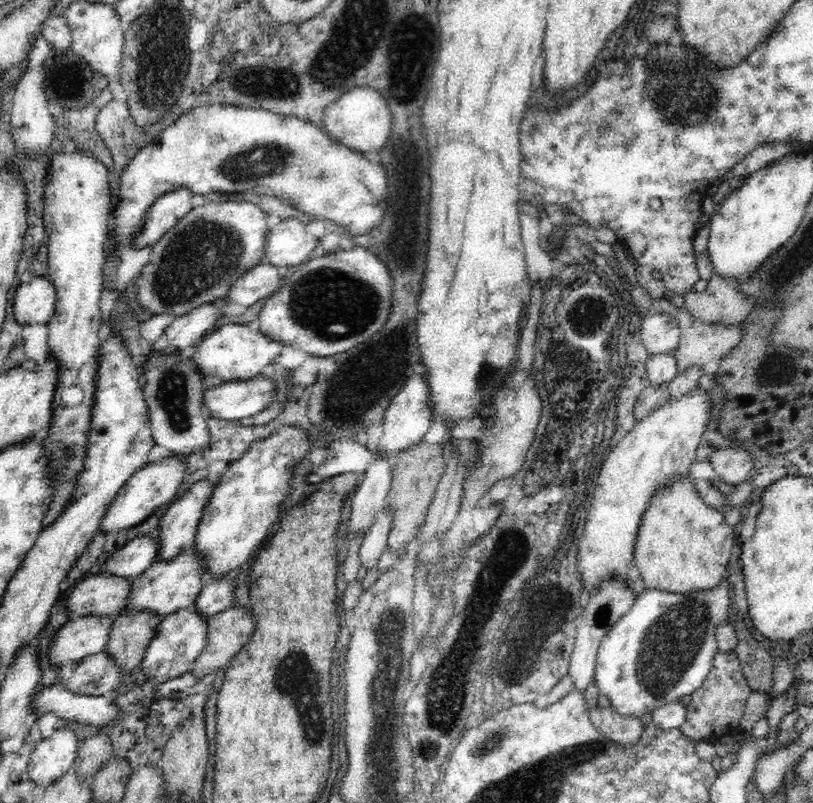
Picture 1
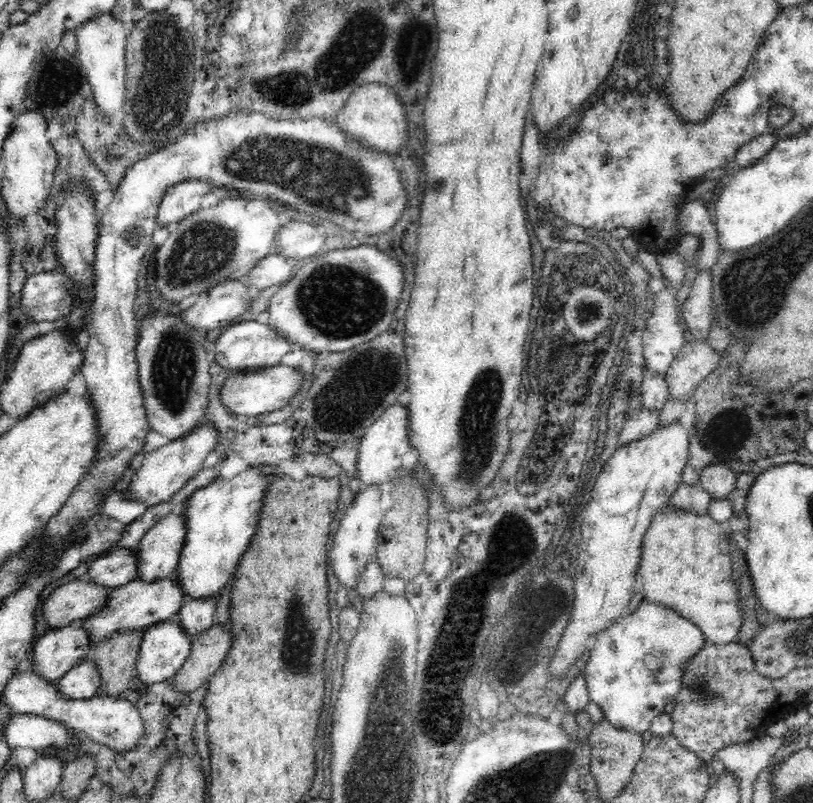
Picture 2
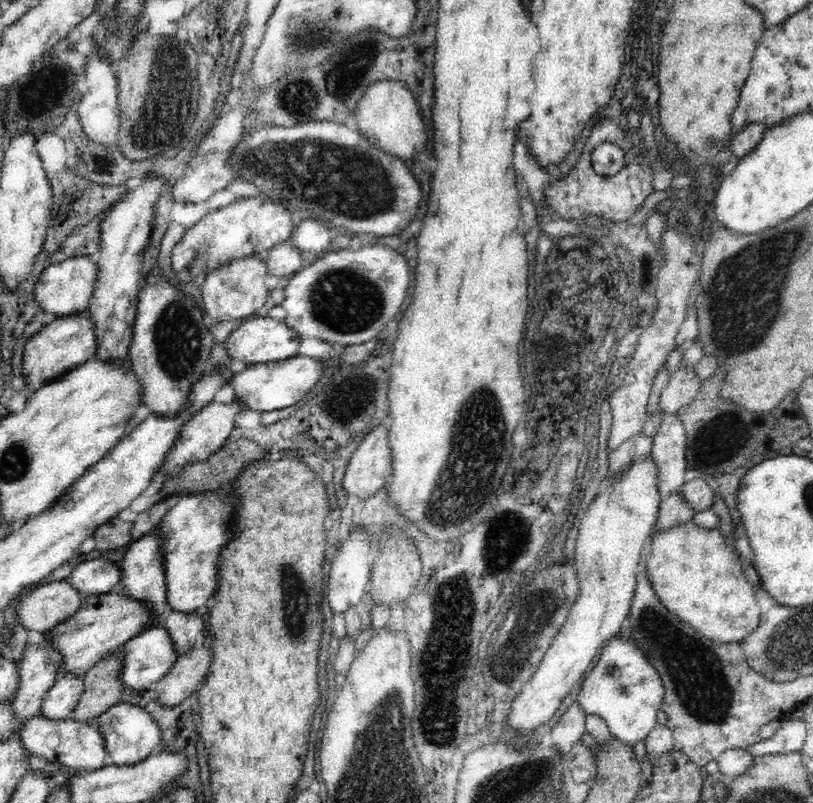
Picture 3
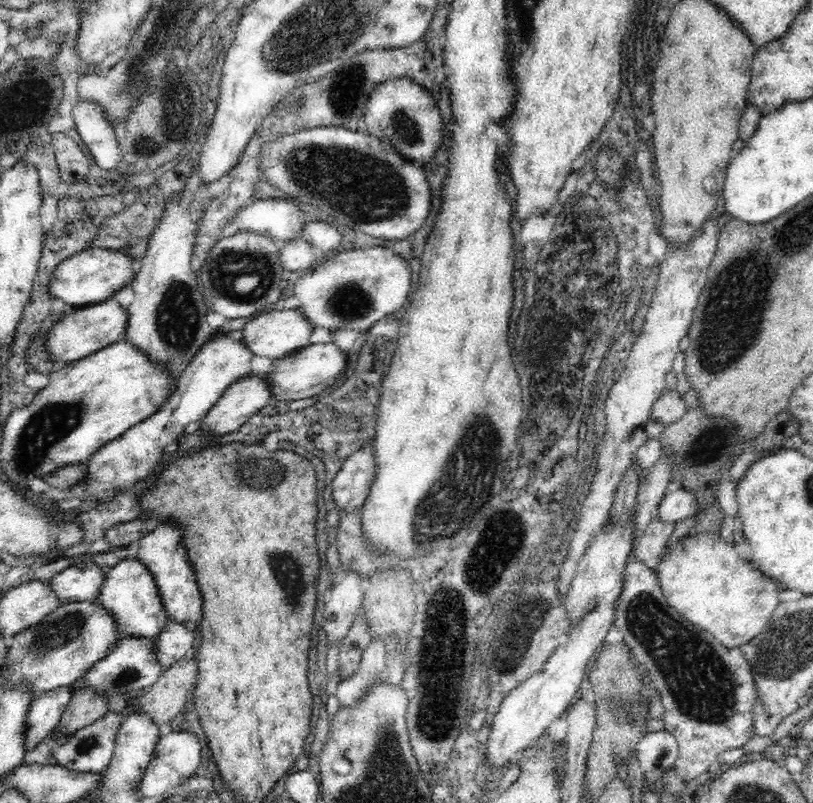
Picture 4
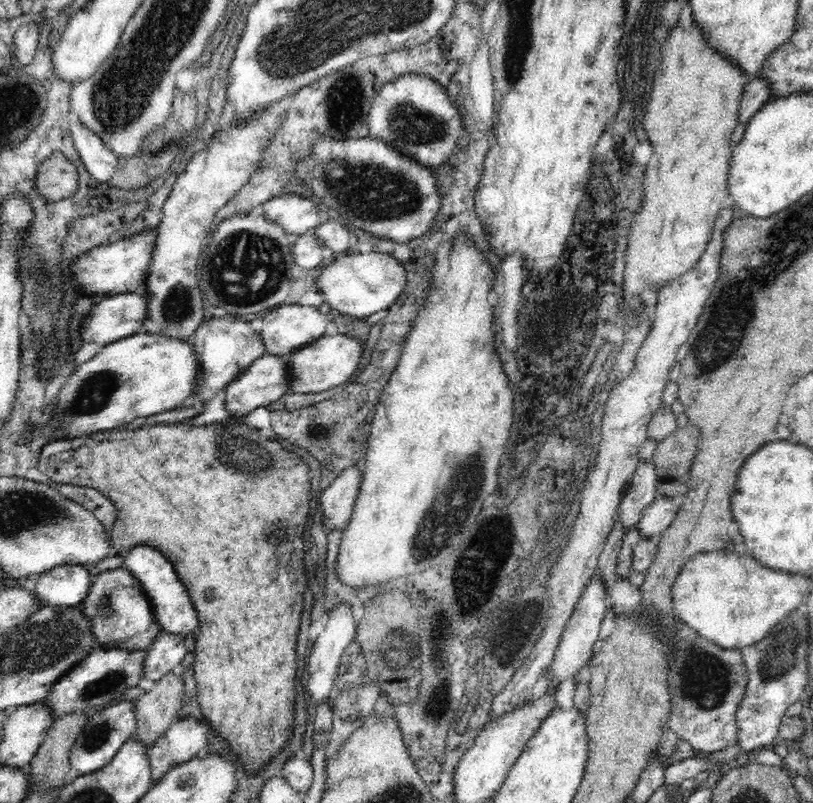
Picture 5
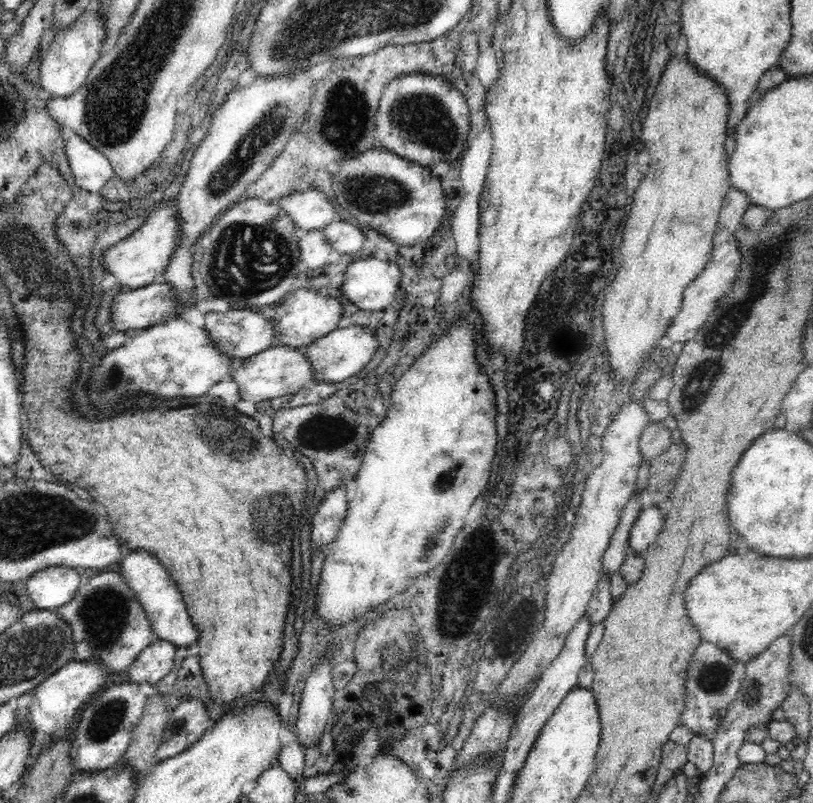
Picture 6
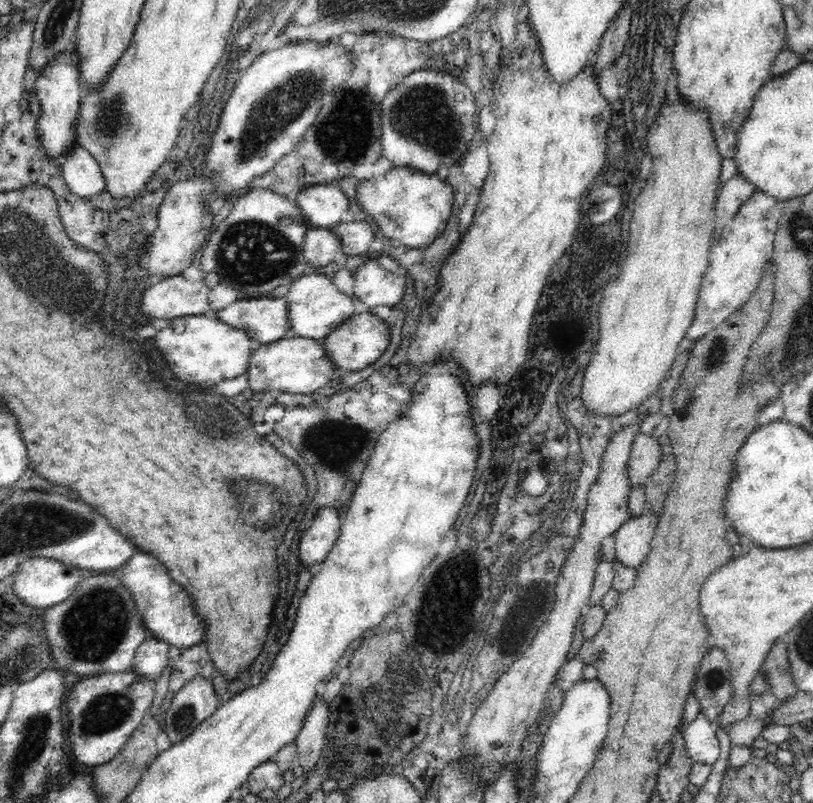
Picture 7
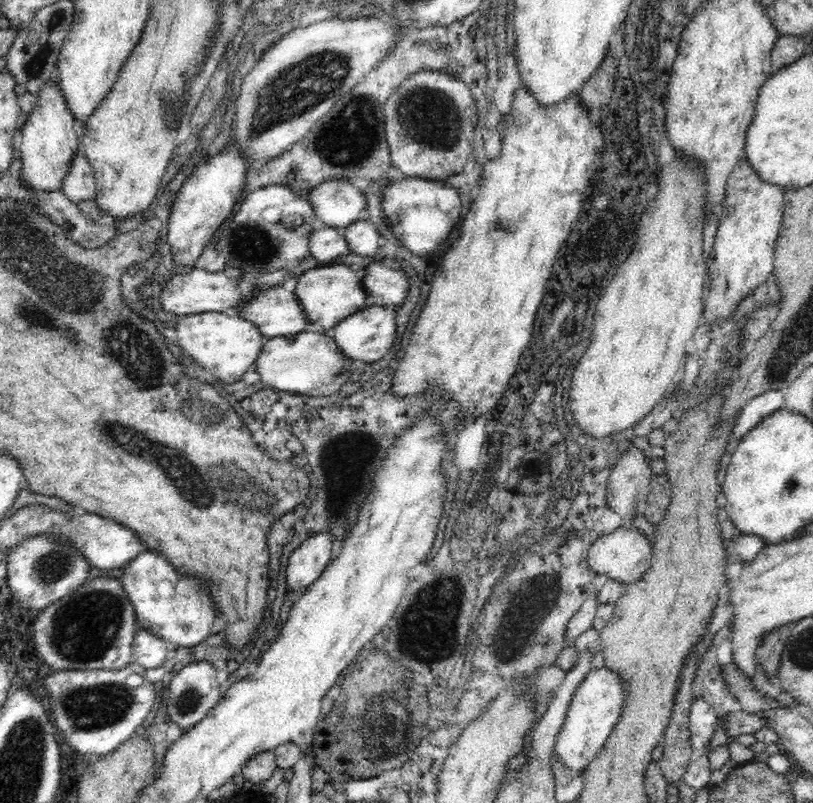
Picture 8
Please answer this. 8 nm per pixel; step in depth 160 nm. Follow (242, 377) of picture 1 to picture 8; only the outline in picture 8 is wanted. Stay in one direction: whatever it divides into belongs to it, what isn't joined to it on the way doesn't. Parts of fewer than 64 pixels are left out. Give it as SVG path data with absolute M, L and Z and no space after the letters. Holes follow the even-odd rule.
M334 262L314 266L304 271L298 281L294 294L308 324L318 324L329 329L343 318L348 318L352 313L365 307L366 296L365 290L362 289L362 281L350 266Z

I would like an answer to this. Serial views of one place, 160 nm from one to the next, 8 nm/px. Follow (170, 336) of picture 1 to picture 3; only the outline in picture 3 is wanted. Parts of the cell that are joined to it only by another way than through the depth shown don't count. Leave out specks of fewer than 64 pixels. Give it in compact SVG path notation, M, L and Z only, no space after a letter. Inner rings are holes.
M266 252L256 253L246 260L232 262L208 274L201 290L204 304L202 314L212 326L236 318L246 318L250 314L256 314L264 306L269 294L265 283L271 276L266 269L265 256Z

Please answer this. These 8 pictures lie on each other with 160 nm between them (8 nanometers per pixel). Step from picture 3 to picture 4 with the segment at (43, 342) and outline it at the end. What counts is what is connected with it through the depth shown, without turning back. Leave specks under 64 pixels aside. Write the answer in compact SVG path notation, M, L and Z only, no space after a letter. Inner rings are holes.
M110 297L94 306L86 306L78 312L72 312L62 322L58 322L48 334L48 352L54 360L73 363L116 342L118 336L125 334L127 326L128 313L118 301Z

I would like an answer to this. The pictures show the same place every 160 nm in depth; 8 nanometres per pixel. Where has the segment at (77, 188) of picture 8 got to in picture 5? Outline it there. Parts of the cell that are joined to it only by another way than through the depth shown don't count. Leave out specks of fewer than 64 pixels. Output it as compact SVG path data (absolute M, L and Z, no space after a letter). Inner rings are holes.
M71 119L69 129L76 151L82 158L80 168L88 171L94 181L108 183L118 166L119 158L116 157L115 152L108 148L95 131L88 130L82 122Z

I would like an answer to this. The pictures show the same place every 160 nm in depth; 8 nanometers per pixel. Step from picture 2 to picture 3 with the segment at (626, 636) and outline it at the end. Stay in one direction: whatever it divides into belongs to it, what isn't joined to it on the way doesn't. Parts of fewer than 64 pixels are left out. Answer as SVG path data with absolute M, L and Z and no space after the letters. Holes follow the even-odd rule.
M614 638L602 648L598 664L584 679L577 702L586 714L603 718L615 738L633 747L657 725L656 712L663 705L666 688L659 668L653 664L649 652L636 644L636 640Z

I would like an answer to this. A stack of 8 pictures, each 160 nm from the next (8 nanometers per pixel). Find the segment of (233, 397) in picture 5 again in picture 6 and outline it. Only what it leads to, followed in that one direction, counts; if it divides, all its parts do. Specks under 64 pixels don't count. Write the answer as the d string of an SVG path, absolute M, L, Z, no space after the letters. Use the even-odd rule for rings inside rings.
M272 346L240 362L232 372L232 378L237 382L237 396L257 403L294 396L306 382L314 379L314 371L312 363L305 360L304 350Z

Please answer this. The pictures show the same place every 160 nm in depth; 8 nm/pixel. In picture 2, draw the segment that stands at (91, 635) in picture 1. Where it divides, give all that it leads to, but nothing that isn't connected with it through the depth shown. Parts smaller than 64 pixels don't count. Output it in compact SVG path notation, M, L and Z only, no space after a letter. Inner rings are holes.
M79 623L50 629L33 644L33 671L48 683L56 683L68 670L83 663L92 648L88 633Z

